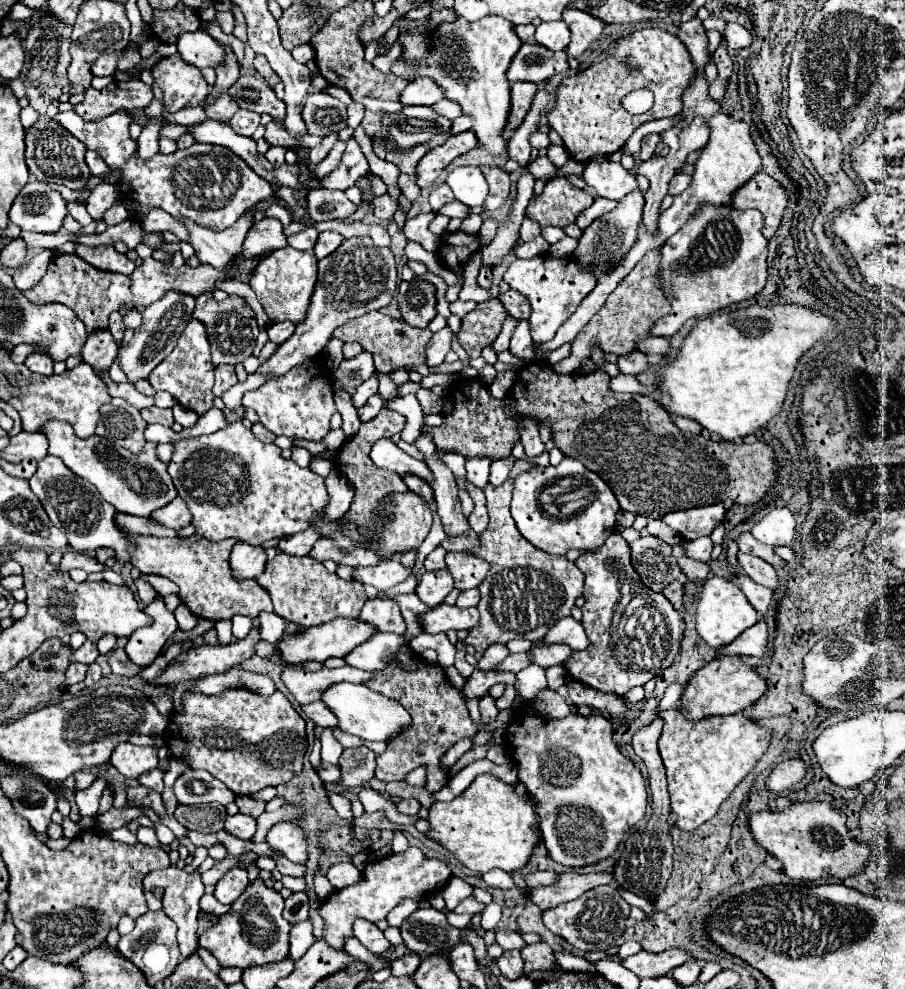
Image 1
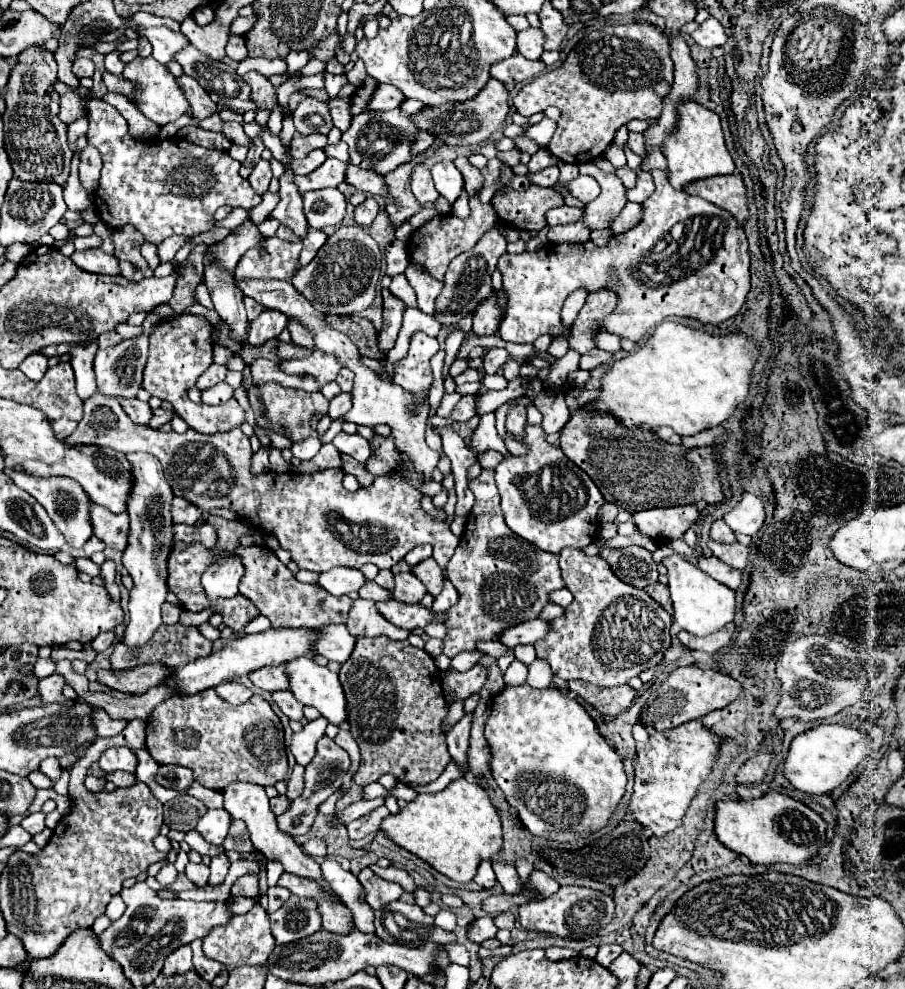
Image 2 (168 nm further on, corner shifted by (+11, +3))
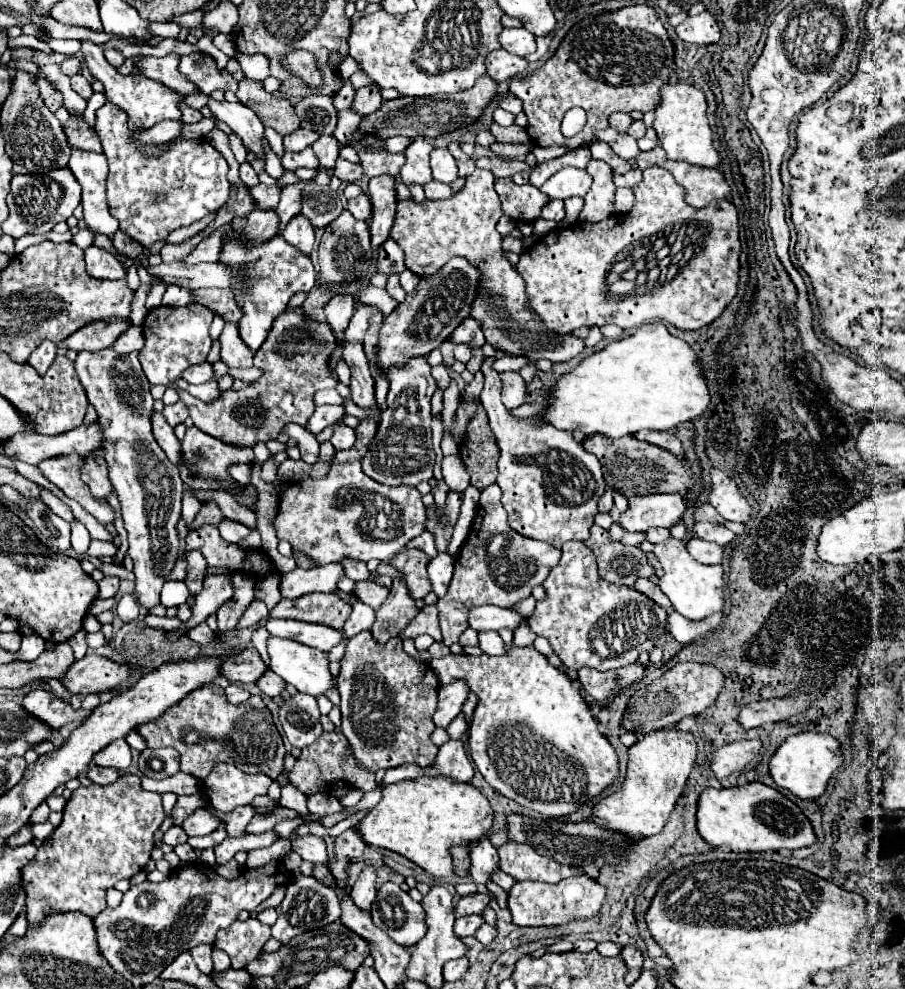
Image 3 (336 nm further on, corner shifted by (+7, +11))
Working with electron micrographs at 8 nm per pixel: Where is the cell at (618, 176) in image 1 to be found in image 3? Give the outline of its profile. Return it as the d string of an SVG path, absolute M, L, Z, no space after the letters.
M565 167L551 175L539 189L549 197L549 199L567 199L567 197L583 197L585 191L591 187L591 175L585 169L575 169L575 167Z

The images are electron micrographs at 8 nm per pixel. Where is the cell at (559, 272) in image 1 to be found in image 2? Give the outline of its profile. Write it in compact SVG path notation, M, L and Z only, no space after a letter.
M653 171L655 177L655 193L641 203L643 217L637 227L627 233L615 235L605 249L595 247L591 241L587 243L561 243L561 245L545 245L539 251L525 251L519 255L505 253L497 261L497 271L503 275L503 291L507 295L507 319L499 325L499 337L503 341L513 343L533 343L539 335L549 333L553 337L563 333L561 325L561 307L567 295L579 287L587 287L587 291L607 289L609 285L609 267L617 267L617 275L621 287L617 291L619 305L617 309L605 317L599 325L601 329L615 333L629 341L639 341L645 333L665 319L671 317L695 317L703 323L721 323L729 317L735 317L745 303L749 293L749 243L743 227L735 221L729 211L715 207L713 203L693 197L685 191L677 191L669 185L663 171Z

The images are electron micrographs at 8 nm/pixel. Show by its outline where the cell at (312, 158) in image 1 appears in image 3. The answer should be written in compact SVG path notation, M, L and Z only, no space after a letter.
M297 129L297 131L283 137L283 145L287 151L301 151L301 149L313 145L315 141L317 141L317 133L307 131L307 129Z

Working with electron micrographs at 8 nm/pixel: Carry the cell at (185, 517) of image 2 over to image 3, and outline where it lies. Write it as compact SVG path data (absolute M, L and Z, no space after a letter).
M193 491L193 493L199 497L199 501L205 501L205 499L215 501L227 519L243 523L249 529L257 529L255 511L249 509L249 507L239 505L229 493L225 493L225 491Z

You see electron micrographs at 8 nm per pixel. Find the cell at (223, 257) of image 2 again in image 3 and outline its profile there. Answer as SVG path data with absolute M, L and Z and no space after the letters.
M217 229L213 231L213 235L207 235L207 239L203 239L195 249L193 253L183 259L183 263L189 263L189 265L195 265L195 263L215 263L219 261L219 251L221 251L221 235L223 235L223 229Z

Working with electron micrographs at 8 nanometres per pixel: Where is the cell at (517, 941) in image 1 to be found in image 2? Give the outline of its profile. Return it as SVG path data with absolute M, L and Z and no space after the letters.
M487 915L487 917L483 917L483 919L475 919L475 923L473 923L473 929L471 931L467 931L467 937L471 939L471 941L475 941L475 943L483 943L485 939L493 939L495 935L497 935L497 925L493 923L493 917L491 915Z

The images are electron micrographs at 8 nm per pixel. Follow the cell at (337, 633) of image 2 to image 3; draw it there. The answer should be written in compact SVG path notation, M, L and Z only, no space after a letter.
M267 619L267 631L275 637L285 637L307 647L315 647L319 651L329 651L343 639L343 633L331 629L327 625L305 623L305 621L291 621L291 619Z

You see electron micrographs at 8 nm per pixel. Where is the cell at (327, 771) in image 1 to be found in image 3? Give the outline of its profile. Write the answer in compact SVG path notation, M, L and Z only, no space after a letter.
M295 693L279 705L279 721L283 731L289 743L299 749L311 745L323 733L319 717L321 713L313 695Z

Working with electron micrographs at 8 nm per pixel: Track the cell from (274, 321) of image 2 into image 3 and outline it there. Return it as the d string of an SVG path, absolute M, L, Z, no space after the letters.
M233 225L231 231L233 233L223 231L219 263L233 269L237 267L237 273L243 277L241 287L233 287L235 301L243 311L243 317L239 319L239 335L251 351L257 351L267 339L273 319L285 311L289 299L299 291L311 291L311 287L315 285L315 269L309 255L297 251L281 237L273 237L261 245L249 247L245 231L237 231L237 227Z

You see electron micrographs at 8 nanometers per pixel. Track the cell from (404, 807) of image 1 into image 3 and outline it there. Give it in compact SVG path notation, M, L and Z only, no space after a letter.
M347 829L333 841L335 841L335 847L333 847L335 857L329 859L327 867L329 867L329 871L333 871L333 879L337 879L337 887L345 889L347 879L349 879L347 865L363 855L365 843L363 843L361 835L357 833L357 829Z

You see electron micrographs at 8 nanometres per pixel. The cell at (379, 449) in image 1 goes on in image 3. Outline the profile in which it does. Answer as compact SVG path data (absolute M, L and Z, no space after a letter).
M339 425L339 427L333 429L333 435L331 435L329 441L333 443L333 447L335 447L337 451L349 449L349 447L353 447L353 443L355 443L355 431L353 431L351 427Z

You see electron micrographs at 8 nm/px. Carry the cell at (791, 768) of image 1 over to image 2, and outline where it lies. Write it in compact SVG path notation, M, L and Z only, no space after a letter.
M761 753L761 755L755 755L751 757L749 761L745 761L745 765L739 769L737 773L737 783L759 783L765 779L769 767L771 767L771 761L773 761L773 753Z

